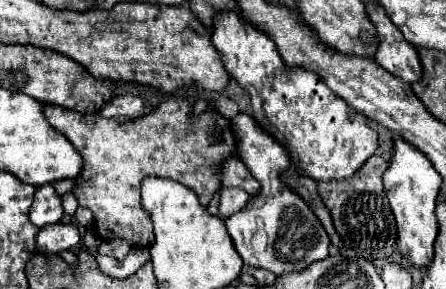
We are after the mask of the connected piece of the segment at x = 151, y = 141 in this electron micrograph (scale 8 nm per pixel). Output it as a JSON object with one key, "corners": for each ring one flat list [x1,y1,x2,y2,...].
{"corners":[[167,99,153,113,125,123,105,119,99,113,83,115,55,105,45,105,43,109,49,125,81,151,83,169,75,179,73,195,81,207,91,209,97,235,101,239,125,239,133,247,149,247,153,243,153,225,139,197,139,181,143,177,165,177,183,183,193,189,201,205,207,207,221,187,217,163,235,155,229,119,217,111,207,111,197,117,191,113,191,103,183,99]]}

